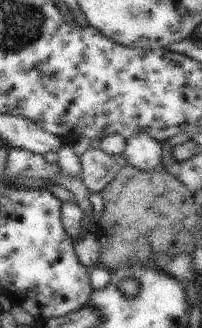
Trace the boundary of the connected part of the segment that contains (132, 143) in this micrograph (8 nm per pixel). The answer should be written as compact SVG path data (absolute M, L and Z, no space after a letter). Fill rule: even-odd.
M140 133L126 139L126 147L122 152L129 165L135 168L152 171L161 168L162 143L150 135Z

